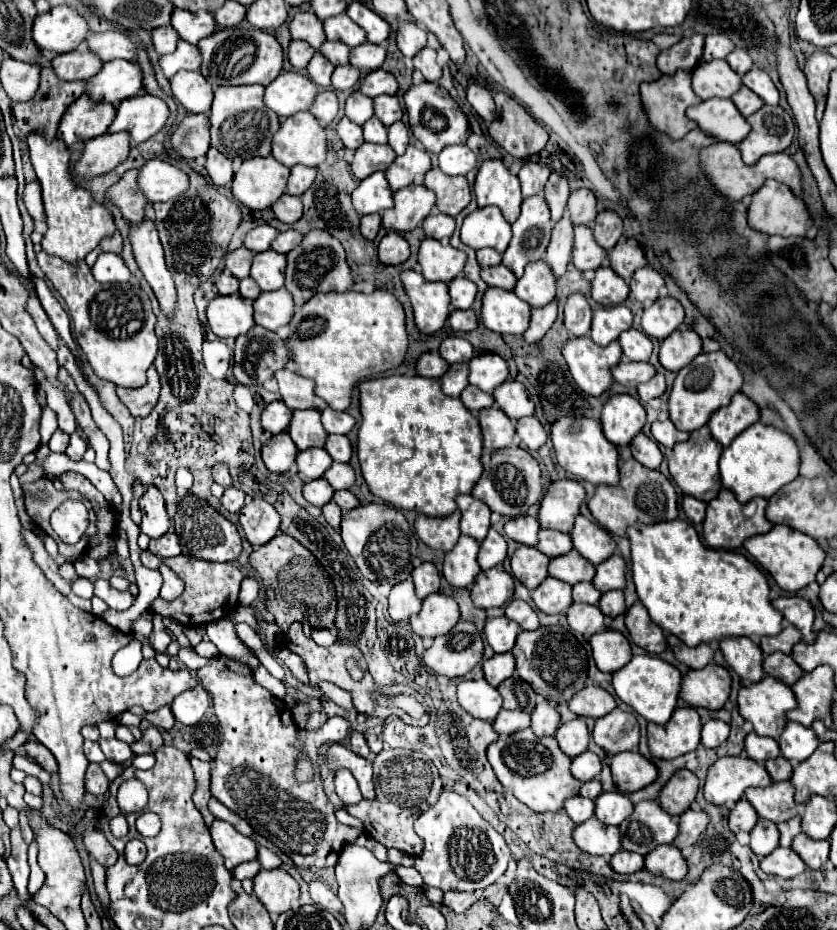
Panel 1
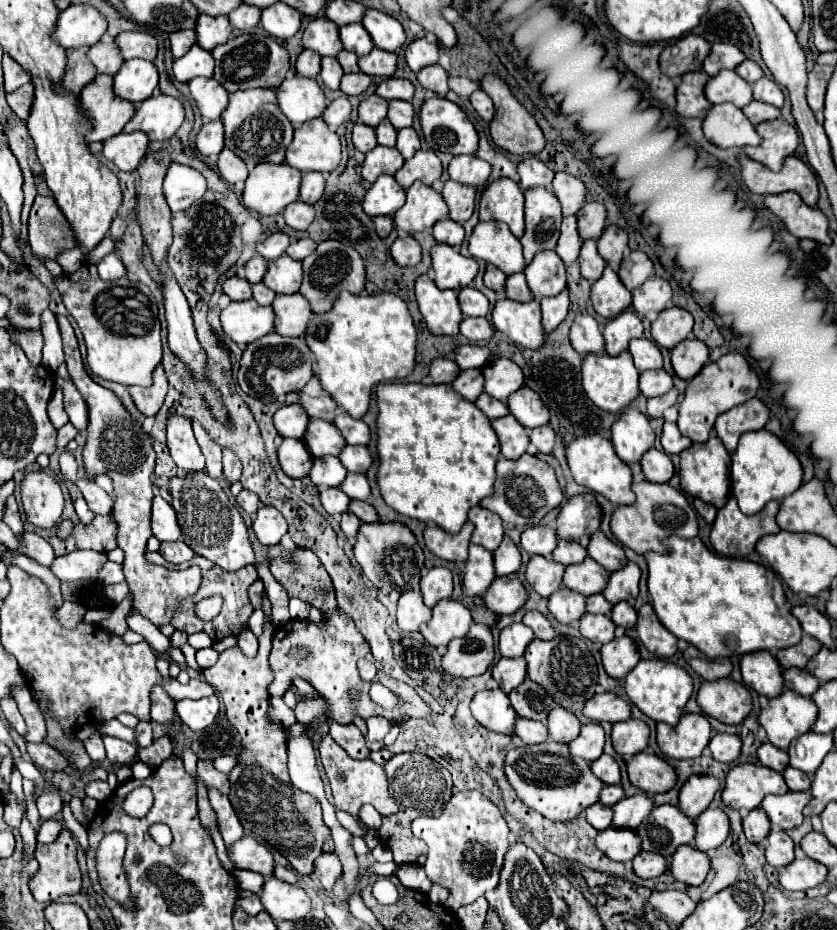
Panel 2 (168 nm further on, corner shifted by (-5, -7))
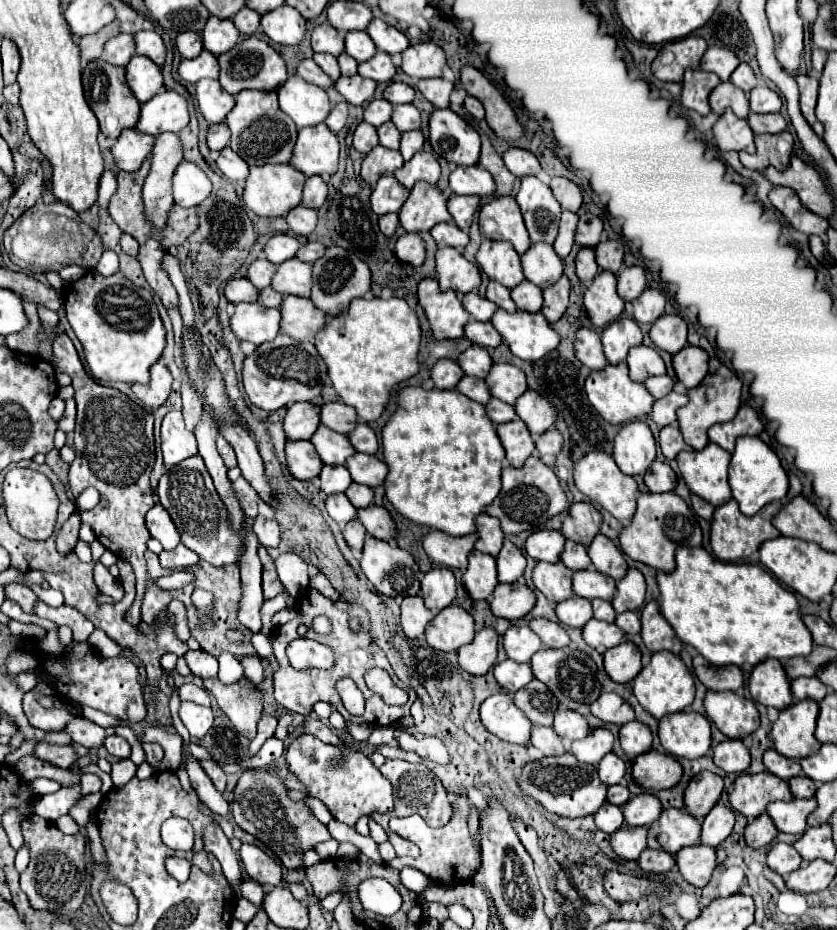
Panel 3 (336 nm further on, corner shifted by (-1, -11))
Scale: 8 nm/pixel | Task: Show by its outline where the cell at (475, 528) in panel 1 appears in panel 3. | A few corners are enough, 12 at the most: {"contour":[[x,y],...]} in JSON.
{"contour":[[476,518],[476,550],[498,556],[504,542],[500,520]]}

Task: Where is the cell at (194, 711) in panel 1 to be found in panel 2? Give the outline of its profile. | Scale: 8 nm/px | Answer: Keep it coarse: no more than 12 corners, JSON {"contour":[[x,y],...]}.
{"contour":[[218,698],[176,702],[190,730],[204,730],[218,714]]}

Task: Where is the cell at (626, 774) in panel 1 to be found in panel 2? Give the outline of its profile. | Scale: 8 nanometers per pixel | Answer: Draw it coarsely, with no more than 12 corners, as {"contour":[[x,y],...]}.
{"contour":[[640,752],[626,762],[632,786],[646,794],[668,792],[674,768]]}

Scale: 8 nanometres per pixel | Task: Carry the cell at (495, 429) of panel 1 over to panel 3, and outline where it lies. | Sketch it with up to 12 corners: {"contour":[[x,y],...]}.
{"contour":[[520,418],[500,424],[498,436],[506,460],[524,466],[534,452],[526,424]]}

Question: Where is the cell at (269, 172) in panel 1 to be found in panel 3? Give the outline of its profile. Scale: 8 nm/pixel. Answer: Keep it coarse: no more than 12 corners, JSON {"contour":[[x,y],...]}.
{"contour":[[292,164],[252,166],[242,198],[258,216],[286,216],[306,176]]}

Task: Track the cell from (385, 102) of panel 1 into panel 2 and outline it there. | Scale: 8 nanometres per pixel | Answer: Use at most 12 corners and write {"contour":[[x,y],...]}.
{"contour":[[406,100],[388,102],[388,120],[396,130],[412,126],[414,108]]}

